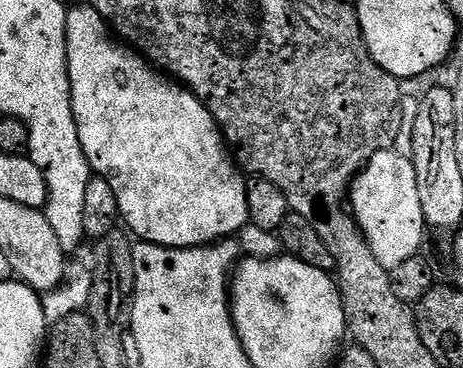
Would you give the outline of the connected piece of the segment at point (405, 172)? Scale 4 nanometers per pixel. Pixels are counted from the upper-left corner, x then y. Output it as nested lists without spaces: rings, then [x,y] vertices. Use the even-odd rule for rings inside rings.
[[[395,149],[383,150],[369,160],[364,169],[356,175],[355,181],[350,187],[350,209],[352,217],[356,219],[360,230],[364,233],[364,239],[370,244],[374,256],[384,265],[388,271],[392,271],[398,264],[417,257],[421,253],[420,245],[424,242],[424,230],[426,223],[422,212],[422,200],[418,200],[418,180],[416,169],[411,157],[396,154]]]

